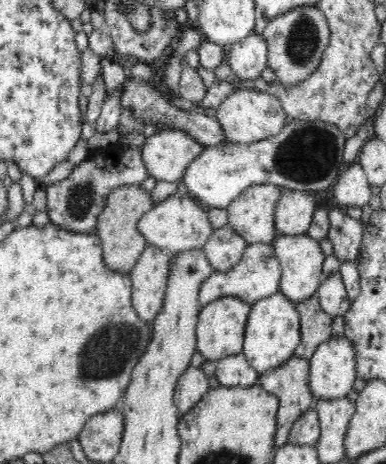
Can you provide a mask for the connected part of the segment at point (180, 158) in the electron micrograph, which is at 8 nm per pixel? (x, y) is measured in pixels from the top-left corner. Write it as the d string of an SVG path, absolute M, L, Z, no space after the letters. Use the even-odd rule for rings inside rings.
M161 129L155 134L147 137L145 143L141 147L141 158L147 168L147 174L149 177L153 177L158 181L166 182L179 182L187 172L189 165L193 162L200 154L204 146L196 143L191 136L175 129Z

